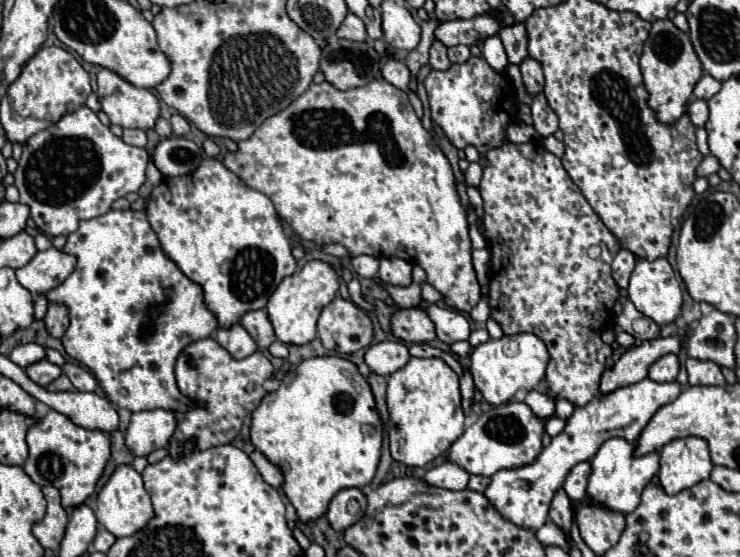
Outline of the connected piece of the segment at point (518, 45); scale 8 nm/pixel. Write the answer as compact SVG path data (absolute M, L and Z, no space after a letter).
M514 23L512 27L502 27L500 29L500 39L504 43L508 61L512 65L520 65L528 57L528 35L524 29L524 23Z

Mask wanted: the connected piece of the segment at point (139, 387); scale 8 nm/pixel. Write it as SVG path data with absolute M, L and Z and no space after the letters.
M108 211L106 215L100 215L100 217L94 217L94 219L88 219L88 221L80 221L76 233L70 233L68 235L68 241L66 245L62 247L64 253L68 255L74 255L76 257L76 269L70 273L70 277L66 281L62 281L56 289L50 289L44 293L46 301L52 305L52 303L60 303L60 305L66 305L68 307L68 315L70 315L70 327L68 331L64 333L62 337L62 345L66 349L66 353L76 359L78 363L86 365L90 369L90 373L94 373L98 385L102 387L102 391L108 395L108 399L118 405L118 407L124 407L124 409L140 409L140 411L146 411L146 409L172 409L172 411L184 411L188 409L190 401L178 391L176 387L176 379L174 379L174 363L176 363L176 357L178 353L190 345L192 341L198 341L198 339L204 339L204 337L210 337L216 329L218 329L218 319L216 315L208 309L206 301L204 301L204 293L200 289L200 285L196 285L192 279L188 279L180 267L162 251L160 243L158 243L158 237L156 233L152 231L150 223L148 223L148 217L144 211Z

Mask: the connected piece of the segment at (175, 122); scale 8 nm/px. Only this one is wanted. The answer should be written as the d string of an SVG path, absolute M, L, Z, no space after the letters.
M174 113L174 115L170 117L170 125L172 125L172 133L174 133L176 137L188 135L188 131L190 131L188 121L186 121L182 115L178 115L178 113Z

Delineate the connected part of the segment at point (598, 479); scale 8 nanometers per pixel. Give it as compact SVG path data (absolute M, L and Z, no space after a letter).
M608 439L600 451L590 461L592 473L588 479L588 497L596 501L596 505L604 505L606 509L616 509L618 513L630 513L638 507L642 489L652 481L652 477L658 473L658 455L648 453L642 457L632 457L634 445L624 439Z

